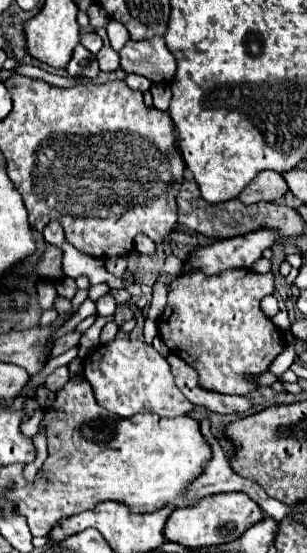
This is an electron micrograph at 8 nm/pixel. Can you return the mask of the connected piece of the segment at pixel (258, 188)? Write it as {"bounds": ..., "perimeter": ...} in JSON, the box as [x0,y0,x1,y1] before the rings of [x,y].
{"bounds":[240,171,288,203],"perimeter":[[[264,171],[258,173],[256,181],[252,181],[252,185],[248,185],[240,197],[244,203],[258,203],[258,201],[276,201],[280,197],[284,197],[288,191],[288,185],[284,181],[284,177],[280,173],[272,173],[272,171]]]}

